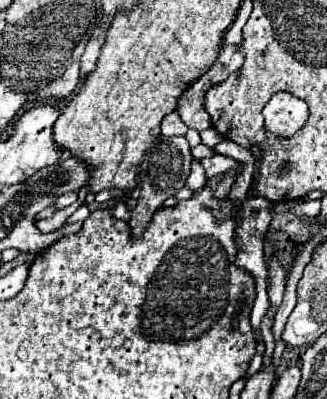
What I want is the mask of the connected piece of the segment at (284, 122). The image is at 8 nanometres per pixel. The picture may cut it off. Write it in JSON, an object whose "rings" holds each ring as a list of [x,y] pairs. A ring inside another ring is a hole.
{"rings":[[[274,93],[264,107],[264,127],[278,137],[292,137],[308,121],[308,103],[292,93]]]}

